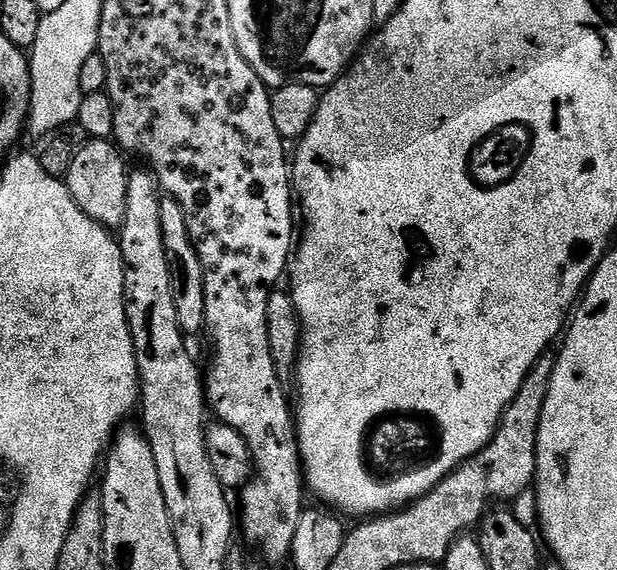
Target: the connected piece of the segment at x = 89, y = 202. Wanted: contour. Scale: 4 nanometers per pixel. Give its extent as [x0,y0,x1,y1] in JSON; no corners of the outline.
[66,139,130,230]

